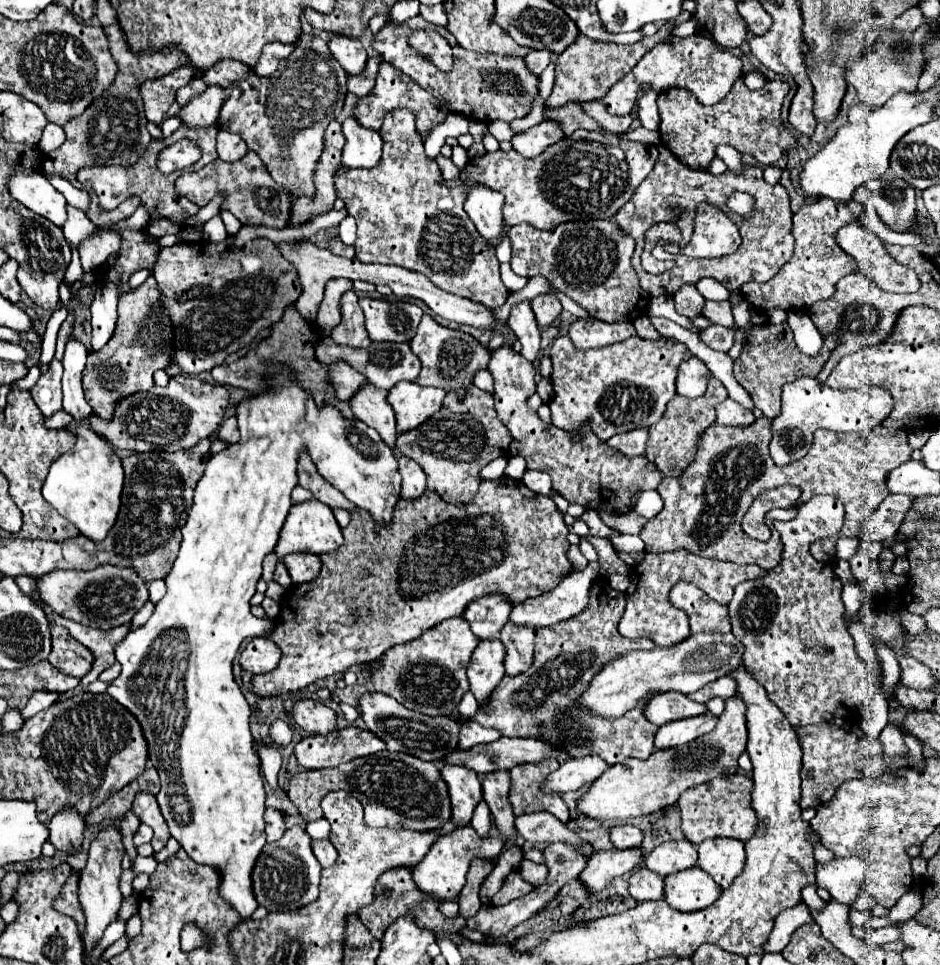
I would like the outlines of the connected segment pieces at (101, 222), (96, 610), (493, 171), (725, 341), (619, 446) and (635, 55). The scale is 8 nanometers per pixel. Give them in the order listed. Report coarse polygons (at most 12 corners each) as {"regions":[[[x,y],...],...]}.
{"regions":[[[94,194],[86,216],[92,224],[106,228],[128,218],[132,210],[118,208],[104,212],[98,208]],[[132,568],[52,570],[40,602],[78,624],[112,630],[148,588]],[[576,130],[536,158],[474,158],[508,226],[612,218],[654,146]],[[708,326],[698,338],[714,350],[728,352],[734,330]],[[646,428],[612,436],[608,444],[626,456],[646,450]],[[670,32],[632,46],[578,36],[556,58],[546,108],[602,100]]]}

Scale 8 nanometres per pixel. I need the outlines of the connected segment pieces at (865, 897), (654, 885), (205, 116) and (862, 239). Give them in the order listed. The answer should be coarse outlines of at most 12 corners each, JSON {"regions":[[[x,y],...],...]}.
{"regions":[[[860,892],[854,910],[870,912],[874,898],[870,894]],[[640,868],[628,878],[636,902],[660,900],[664,878]],[[210,86],[182,106],[178,118],[188,128],[218,120],[224,90]],[[850,222],[836,242],[856,270],[886,292],[920,288],[914,270],[888,256],[882,240]]]}

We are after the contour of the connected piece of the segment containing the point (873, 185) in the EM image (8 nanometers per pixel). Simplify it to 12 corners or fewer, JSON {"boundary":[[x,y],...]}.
{"boundary":[[902,178],[854,192],[894,232],[922,236],[916,192]]}

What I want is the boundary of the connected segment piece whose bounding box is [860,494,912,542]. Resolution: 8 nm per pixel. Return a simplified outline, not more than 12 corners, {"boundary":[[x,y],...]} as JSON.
{"boundary":[[886,496],[864,524],[860,542],[894,538],[912,500]]}

